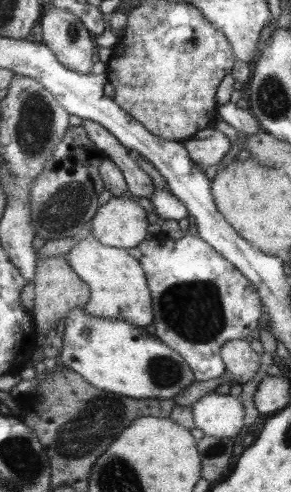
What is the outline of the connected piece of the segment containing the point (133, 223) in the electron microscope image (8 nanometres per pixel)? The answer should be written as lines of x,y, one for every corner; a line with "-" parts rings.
115,197
102,205
90,222
91,233
103,245
121,251
137,247
147,235
147,213
130,198

